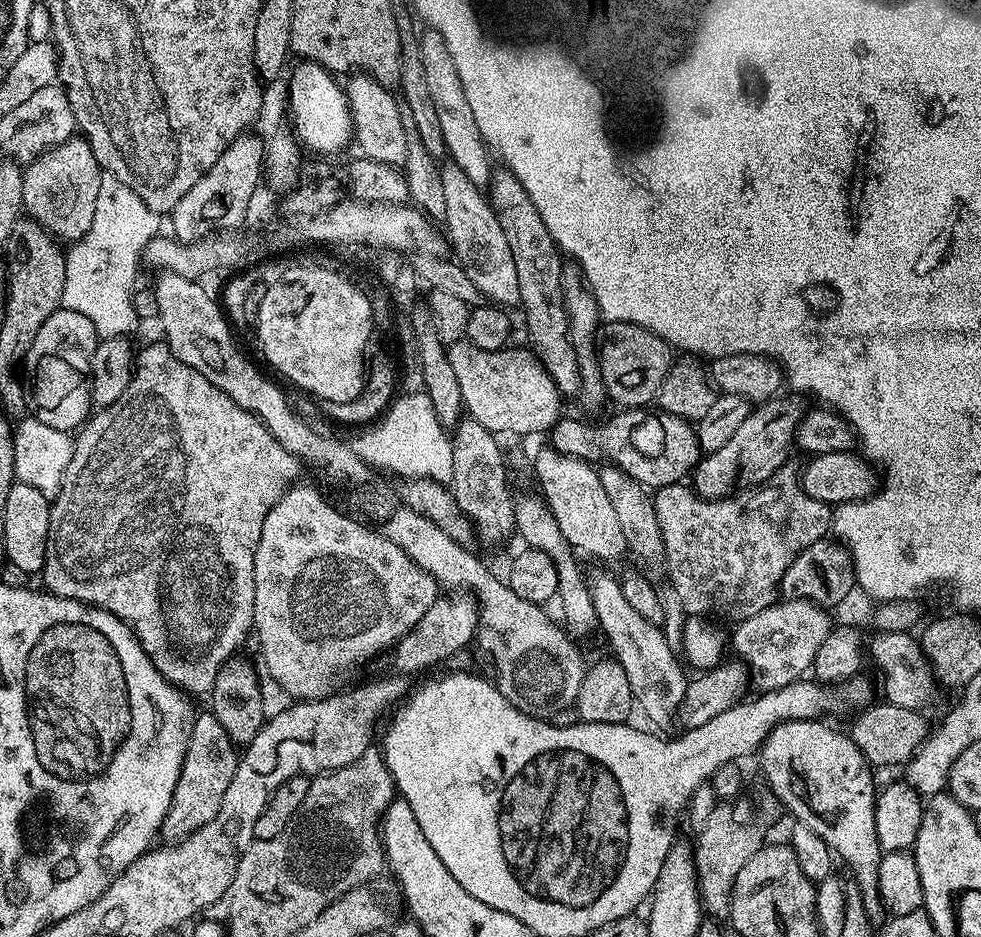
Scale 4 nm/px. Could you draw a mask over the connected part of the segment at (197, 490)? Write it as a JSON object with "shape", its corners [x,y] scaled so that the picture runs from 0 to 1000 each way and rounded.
{"shape":[[[166,365],[151,367],[144,376],[142,372],[138,377],[135,407],[133,412],[128,412],[128,420],[124,420],[124,425],[120,425],[120,429],[111,435],[101,436],[81,458],[80,464],[75,470],[71,497],[67,497],[63,523],[52,535],[49,590],[43,612],[44,626],[54,636],[94,645],[97,649],[108,651],[121,662],[126,662],[142,681],[145,694],[174,730],[200,745],[207,739],[208,742],[215,740],[228,708],[244,697],[241,695],[258,673],[259,591],[267,574],[267,557],[271,557],[271,549],[275,549],[277,541],[287,533],[291,525],[303,515],[302,507],[308,503],[306,492],[287,476],[283,476],[275,459],[259,441],[247,438],[247,433],[226,420],[218,408],[202,399],[202,395],[190,391],[190,386],[181,383]]]}

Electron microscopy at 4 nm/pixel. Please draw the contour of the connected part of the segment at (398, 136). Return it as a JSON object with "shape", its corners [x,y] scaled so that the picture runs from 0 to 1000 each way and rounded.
{"shape":[[[369,76],[356,80],[354,85],[353,97],[359,123],[359,143],[361,154],[367,157],[366,163],[374,171],[401,177],[411,176],[414,166],[414,139],[410,134],[411,121],[405,104],[400,102],[399,95],[391,94],[379,81]]]}

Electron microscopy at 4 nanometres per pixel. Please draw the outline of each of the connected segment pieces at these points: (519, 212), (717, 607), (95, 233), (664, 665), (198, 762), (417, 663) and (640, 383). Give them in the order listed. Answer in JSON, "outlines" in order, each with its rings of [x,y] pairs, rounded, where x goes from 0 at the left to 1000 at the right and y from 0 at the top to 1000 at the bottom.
{"outlines":[[[[503,182],[495,209],[506,225],[508,241],[512,241],[516,249],[516,259],[520,261],[524,285],[528,288],[529,328],[534,329],[534,350],[538,353],[539,363],[537,366],[552,386],[557,399],[561,399],[572,424],[588,422],[591,418],[591,396],[585,369],[579,360],[579,336],[573,309],[576,283],[571,282],[573,270],[561,245],[557,245],[552,228],[548,228],[544,216],[540,216],[540,209],[536,207],[536,203],[532,203],[532,194],[528,194],[522,184]]],[[[800,497],[786,513],[761,527],[737,534],[720,534],[700,515],[668,522],[667,537],[671,561],[677,571],[679,606],[685,609],[688,635],[693,637],[702,658],[729,660],[753,664],[792,644],[797,613],[830,578],[841,575],[848,562],[849,543],[822,527],[812,501]]],[[[106,184],[92,245],[68,266],[67,305],[63,305],[63,326],[96,344],[99,360],[134,360],[141,347],[135,315],[139,313],[141,277],[151,259],[164,251],[164,227],[153,224],[128,194]]],[[[608,610],[604,615],[600,614],[598,620],[601,638],[606,638],[606,655],[611,673],[616,673],[624,691],[623,699],[637,715],[651,759],[656,759],[669,773],[681,773],[684,768],[686,772],[690,767],[702,728],[702,723],[697,721],[698,710],[690,693],[682,687],[674,667],[654,660],[654,655],[650,655],[650,651],[638,642],[638,634],[634,634],[631,618],[627,619],[618,610]]],[[[215,762],[201,763],[194,779],[194,796],[190,798],[181,839],[177,839],[173,864],[169,864],[169,873],[161,889],[167,901],[179,901],[189,896],[198,890],[198,886],[210,882],[218,869],[222,869],[222,860],[226,860],[226,852],[230,852],[230,839],[234,839],[239,830],[242,810],[242,795],[236,793],[234,783],[230,783],[226,777],[226,771],[222,771],[222,766]]],[[[465,630],[460,634],[445,635],[442,647],[426,660],[426,668],[418,672],[399,693],[400,709],[405,718],[421,719],[420,717],[432,717],[443,709],[460,702],[464,696],[472,694],[476,687],[482,686],[485,678],[485,665],[489,663],[489,650],[484,636]]],[[[621,342],[610,354],[610,383],[619,426],[624,426],[633,436],[656,435],[666,430],[680,403],[687,387],[687,376],[671,356],[654,348]]]]}

